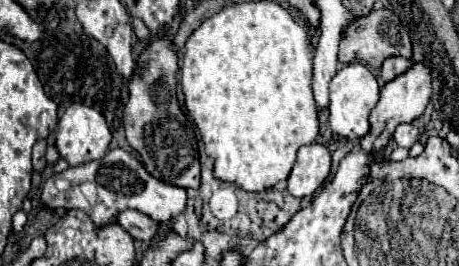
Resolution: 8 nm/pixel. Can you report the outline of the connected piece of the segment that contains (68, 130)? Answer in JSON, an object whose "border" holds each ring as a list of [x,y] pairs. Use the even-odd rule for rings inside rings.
{"border":[[[73,103],[67,107],[67,111],[59,119],[59,125],[55,131],[55,147],[57,147],[59,155],[71,167],[89,163],[93,159],[101,159],[109,149],[109,141],[111,141],[111,131],[109,131],[103,115],[97,109],[81,105],[81,103]]]}

